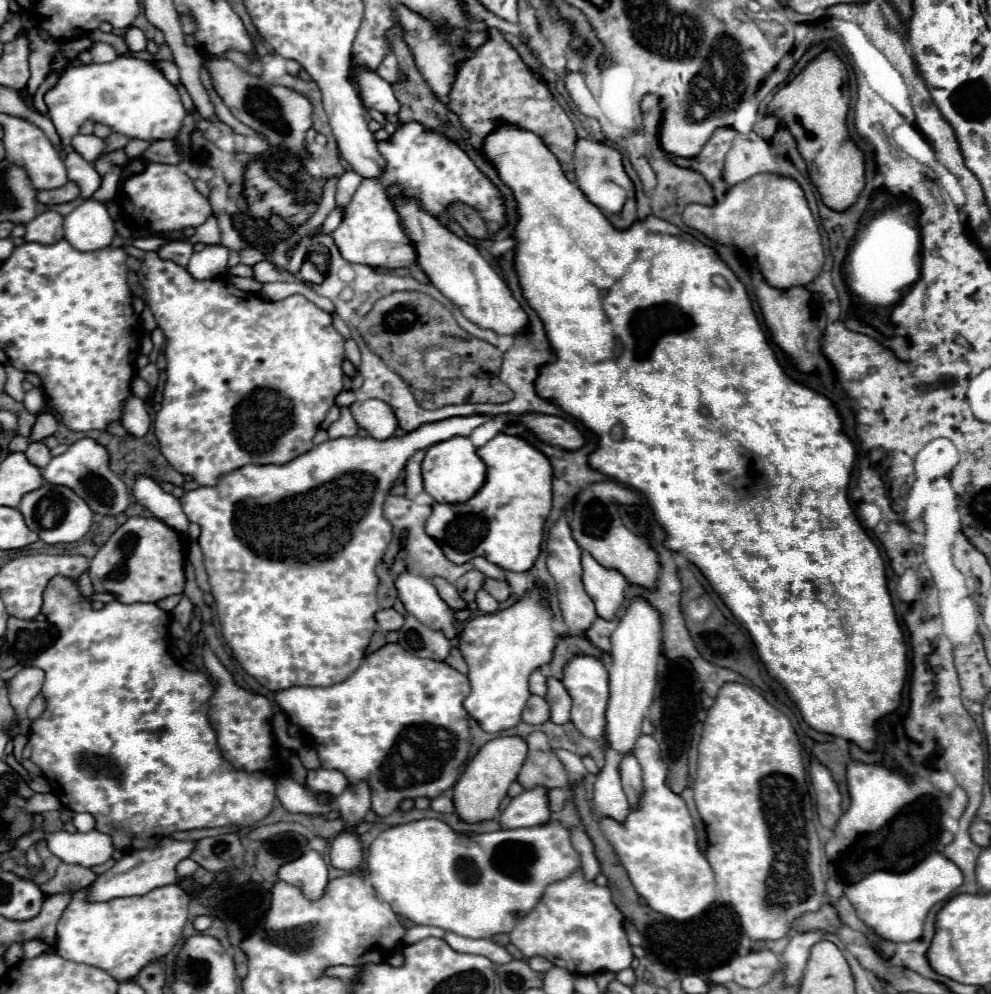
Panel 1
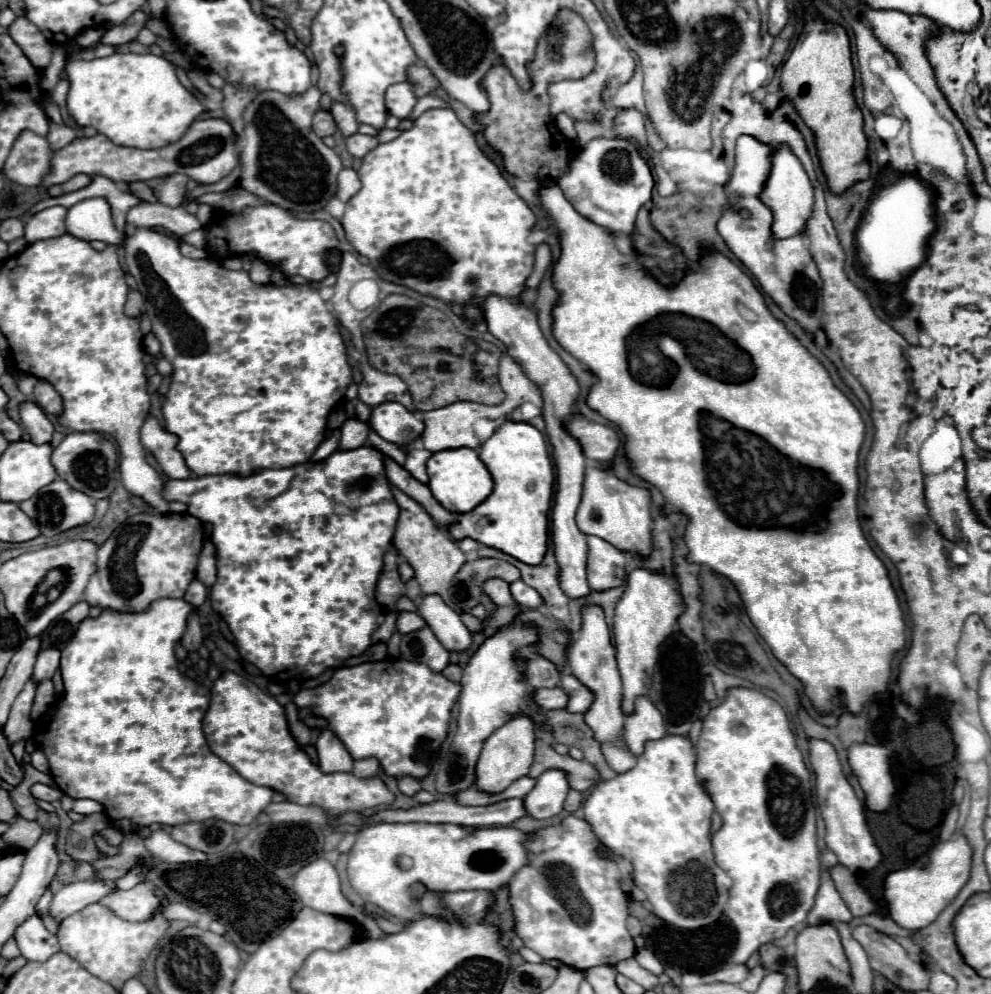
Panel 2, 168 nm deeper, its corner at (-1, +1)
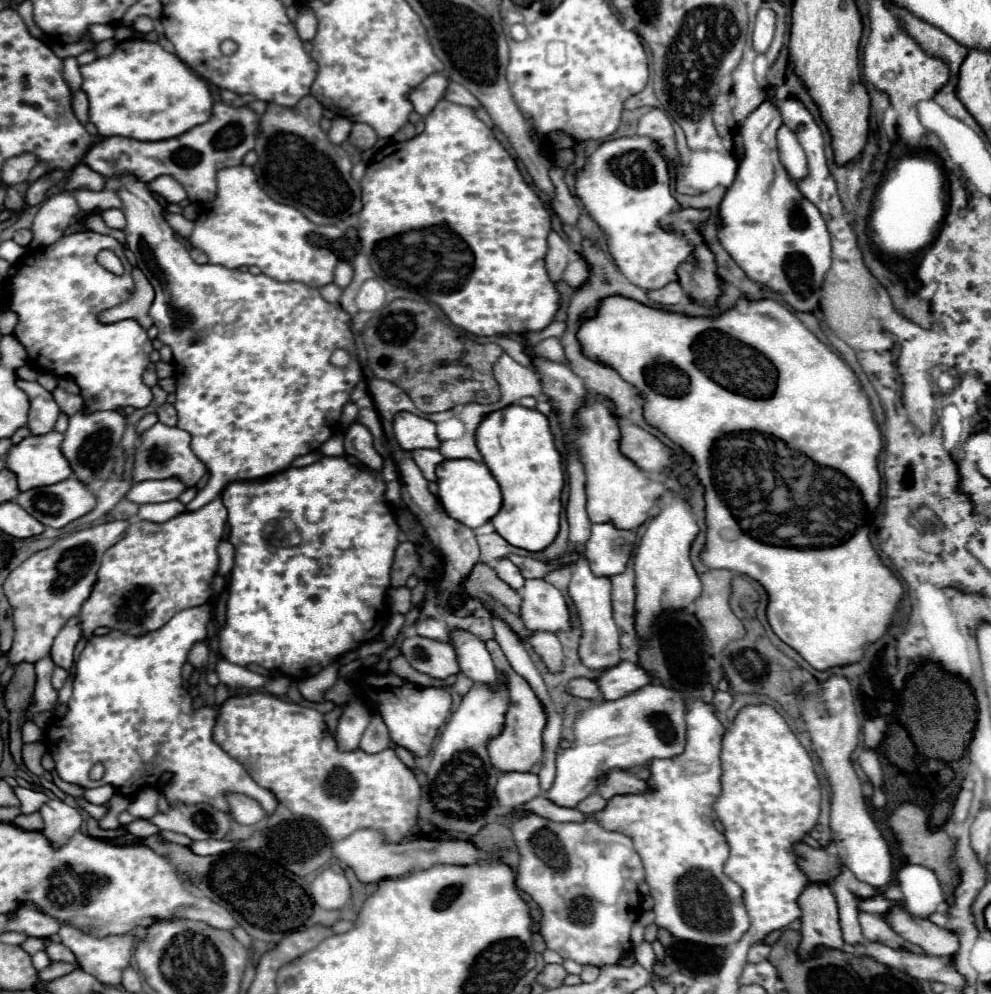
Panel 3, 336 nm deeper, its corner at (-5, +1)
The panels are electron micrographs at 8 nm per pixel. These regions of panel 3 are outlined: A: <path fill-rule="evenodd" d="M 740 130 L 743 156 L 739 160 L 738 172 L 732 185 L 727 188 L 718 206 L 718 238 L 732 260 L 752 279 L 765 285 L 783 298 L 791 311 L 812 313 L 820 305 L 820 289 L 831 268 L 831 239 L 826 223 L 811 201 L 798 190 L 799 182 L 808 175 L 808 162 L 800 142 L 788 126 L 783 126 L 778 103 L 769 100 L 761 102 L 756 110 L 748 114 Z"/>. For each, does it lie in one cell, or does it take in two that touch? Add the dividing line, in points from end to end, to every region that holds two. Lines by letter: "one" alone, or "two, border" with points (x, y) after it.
A: two, border (782, 126), (776, 131), (778, 158), (787, 174), (797, 184)

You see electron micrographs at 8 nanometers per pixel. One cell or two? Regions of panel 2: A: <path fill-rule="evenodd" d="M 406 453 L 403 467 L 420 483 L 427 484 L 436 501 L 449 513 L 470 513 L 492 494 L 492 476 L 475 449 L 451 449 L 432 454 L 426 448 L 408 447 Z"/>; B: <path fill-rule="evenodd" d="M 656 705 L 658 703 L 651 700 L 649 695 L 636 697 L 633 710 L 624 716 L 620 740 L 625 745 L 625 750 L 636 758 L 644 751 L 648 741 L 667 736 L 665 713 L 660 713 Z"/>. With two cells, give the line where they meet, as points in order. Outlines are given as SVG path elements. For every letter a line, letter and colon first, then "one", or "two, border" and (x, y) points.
A: two, border (433, 454), (426, 462), (427, 484)
B: one

